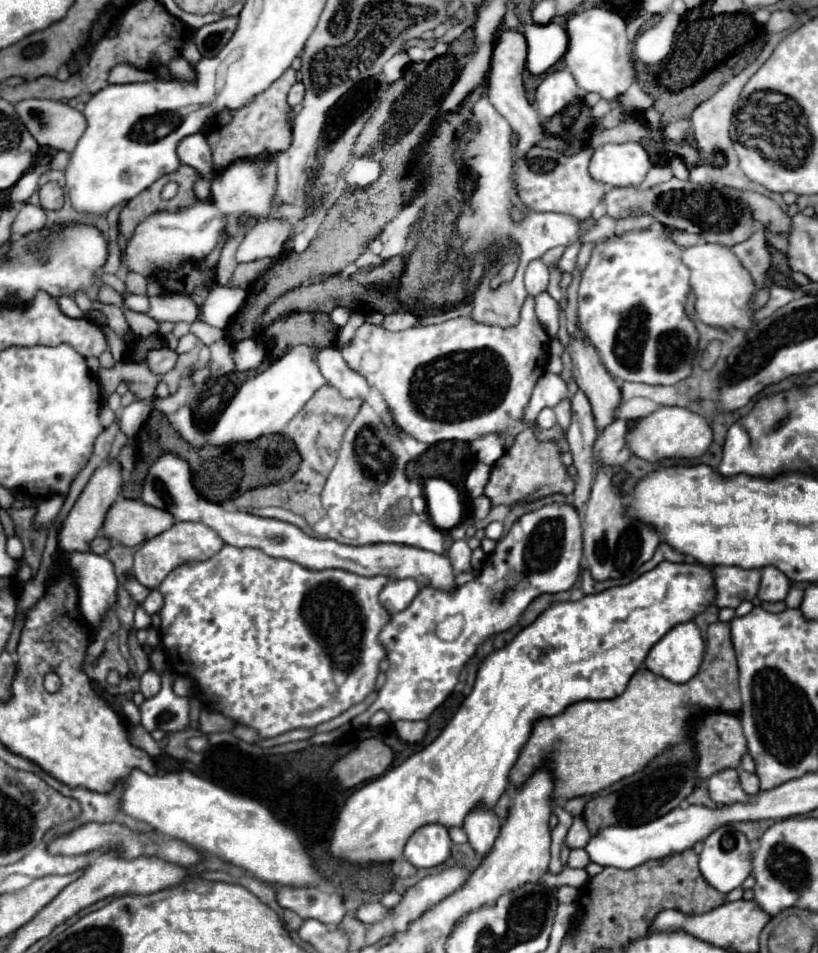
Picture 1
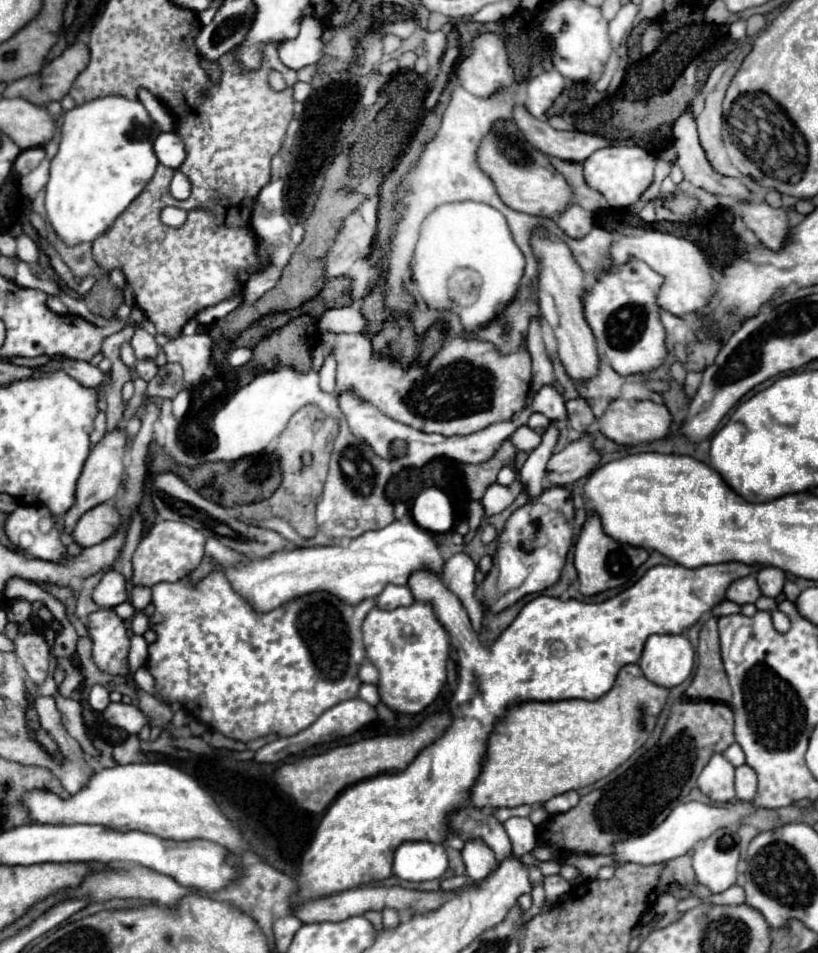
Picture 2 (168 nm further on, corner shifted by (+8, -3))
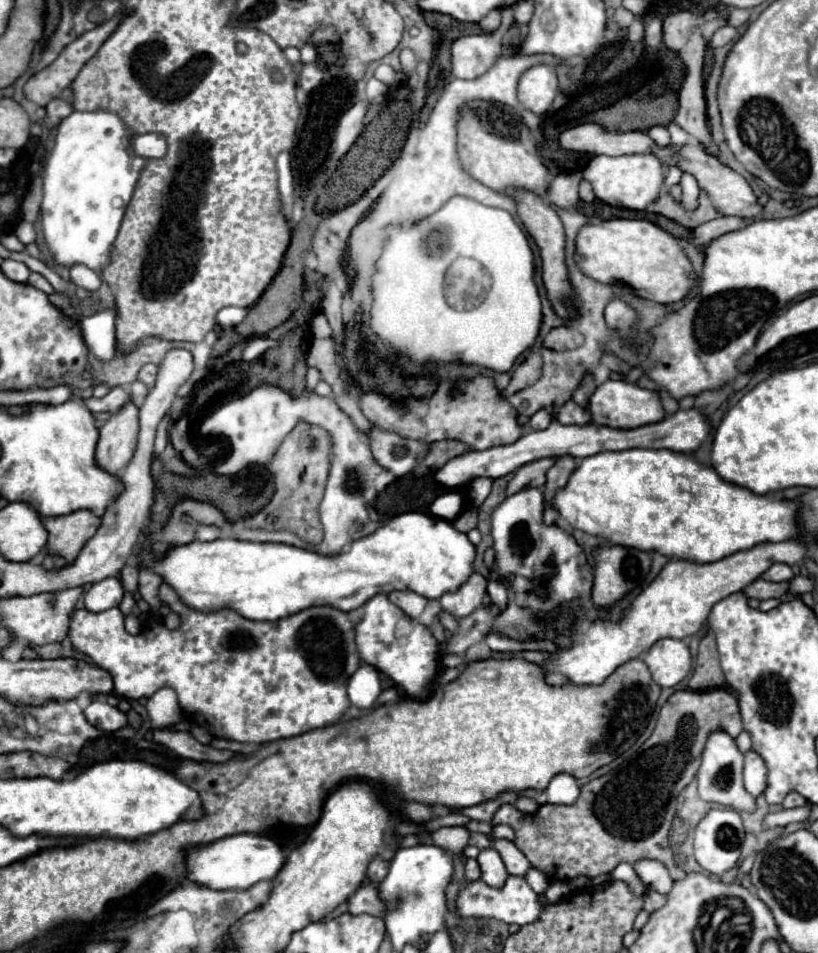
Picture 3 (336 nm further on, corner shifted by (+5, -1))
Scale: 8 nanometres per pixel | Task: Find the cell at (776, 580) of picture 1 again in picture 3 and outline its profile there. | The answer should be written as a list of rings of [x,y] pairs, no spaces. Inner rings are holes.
[[[775,563],[771,565],[763,575],[761,575],[765,581],[775,581],[775,583],[781,583],[781,581],[789,581],[793,577],[791,573],[791,567],[785,565],[785,563]]]

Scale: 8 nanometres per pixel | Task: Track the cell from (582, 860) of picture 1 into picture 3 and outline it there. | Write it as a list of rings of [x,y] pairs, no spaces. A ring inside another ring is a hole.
[[[641,859],[641,861],[635,861],[635,863],[633,863],[633,869],[635,869],[635,873],[641,877],[641,881],[643,881],[649,889],[659,891],[659,893],[669,893],[669,891],[671,891],[673,879],[671,879],[667,867],[665,867],[661,861]]]

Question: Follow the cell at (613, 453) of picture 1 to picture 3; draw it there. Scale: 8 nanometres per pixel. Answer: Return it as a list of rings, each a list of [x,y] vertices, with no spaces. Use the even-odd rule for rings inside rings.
[[[545,457],[545,459],[539,459],[539,461],[527,463],[511,479],[511,483],[507,487],[507,493],[513,495],[513,493],[517,493],[525,487],[543,487],[545,481],[547,481],[547,471],[553,467],[555,461],[557,461],[555,457]]]

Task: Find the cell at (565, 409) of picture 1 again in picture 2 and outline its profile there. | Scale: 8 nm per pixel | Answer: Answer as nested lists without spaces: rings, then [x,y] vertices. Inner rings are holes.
[[[550,425],[548,431],[542,435],[542,443],[528,455],[526,463],[518,471],[518,479],[520,479],[524,493],[528,495],[530,501],[534,501],[542,495],[542,489],[544,489],[542,479],[546,473],[546,463],[552,455],[556,441],[558,441],[558,435],[560,435],[560,431],[554,425]]]

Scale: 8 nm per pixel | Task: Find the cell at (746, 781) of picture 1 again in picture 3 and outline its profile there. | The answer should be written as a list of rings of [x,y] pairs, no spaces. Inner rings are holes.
[[[753,751],[745,753],[743,779],[745,779],[745,789],[753,797],[759,797],[765,791],[765,787],[767,787],[767,767],[765,767],[763,759],[757,753],[753,753]]]

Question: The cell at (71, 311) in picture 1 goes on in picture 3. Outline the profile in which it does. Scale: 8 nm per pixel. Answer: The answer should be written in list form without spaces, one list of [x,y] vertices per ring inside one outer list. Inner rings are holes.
[[[31,273],[31,277],[29,277],[29,283],[33,285],[33,287],[37,287],[37,289],[41,289],[43,293],[47,293],[47,295],[51,295],[51,293],[55,293],[55,289],[51,287],[51,283],[43,277],[43,275],[39,275],[39,273]]]

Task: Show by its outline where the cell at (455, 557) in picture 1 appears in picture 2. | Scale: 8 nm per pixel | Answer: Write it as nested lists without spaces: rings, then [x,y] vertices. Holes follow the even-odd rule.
[[[456,553],[446,561],[442,569],[442,581],[446,581],[446,587],[462,601],[474,629],[480,631],[484,605],[480,603],[480,599],[476,599],[474,573],[476,573],[474,561],[466,553]]]

